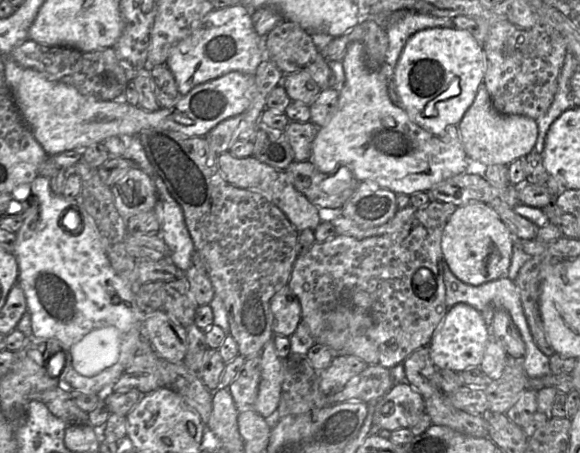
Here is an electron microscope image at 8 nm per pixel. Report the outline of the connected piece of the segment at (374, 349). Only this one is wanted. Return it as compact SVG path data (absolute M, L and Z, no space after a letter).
M430 199L393 233L364 239L337 234L323 243L314 243L304 255L298 256L288 287L300 302L301 321L307 324L315 343L328 347L335 355L353 355L367 365L387 369L402 363L417 349L428 346L448 310L441 241L446 223L455 210L456 206L451 203Z

